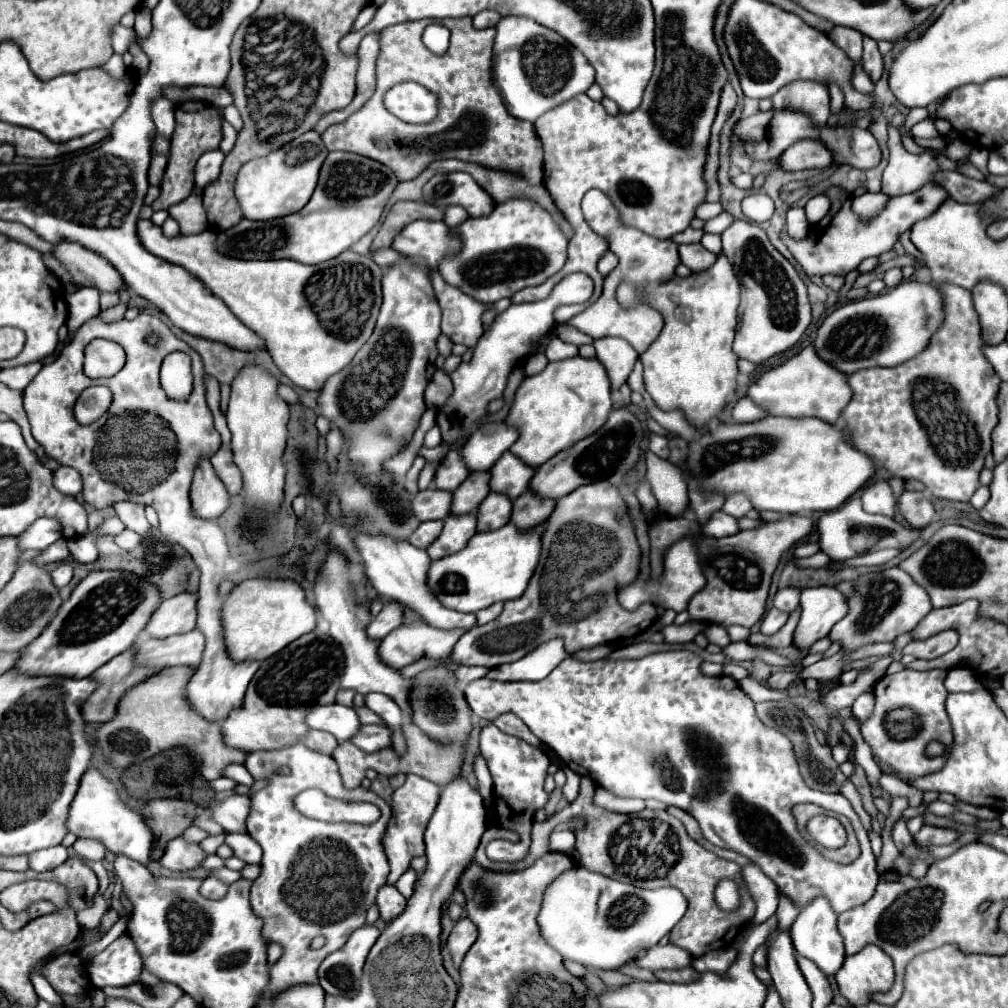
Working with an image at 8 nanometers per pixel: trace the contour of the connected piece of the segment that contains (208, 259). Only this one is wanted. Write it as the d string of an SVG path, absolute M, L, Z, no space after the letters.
M144 220L144 232L138 234L150 254L184 266L222 298L242 324L266 340L274 364L304 390L320 390L326 378L348 366L372 336L382 302L384 272L370 256L346 250L316 266L294 260L238 260L216 252L212 230L168 240L160 226Z

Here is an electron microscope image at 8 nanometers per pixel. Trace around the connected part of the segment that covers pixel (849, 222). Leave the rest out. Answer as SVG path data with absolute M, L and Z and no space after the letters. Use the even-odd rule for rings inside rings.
M932 182L928 186L922 186L916 192L891 198L878 218L874 218L870 224L862 224L858 220L858 216L850 210L850 206L852 206L852 194L850 192L846 192L840 186L830 186L822 194L826 198L830 198L830 202L832 202L830 212L820 222L816 222L808 228L806 238L794 240L788 234L788 230L784 230L784 234L780 234L784 238L784 244L792 252L794 260L802 266L802 270L808 276L826 276L826 274L846 276L864 258L880 256L880 254L888 252L902 232L910 230L914 226L914 222L930 218L940 208L940 202L944 202L944 198L948 198L948 192L942 186Z

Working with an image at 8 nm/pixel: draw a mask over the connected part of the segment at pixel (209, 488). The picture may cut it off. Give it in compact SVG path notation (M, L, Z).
M200 460L196 468L190 488L190 502L196 518L204 520L216 520L230 504L230 496L220 478L214 474L210 460Z

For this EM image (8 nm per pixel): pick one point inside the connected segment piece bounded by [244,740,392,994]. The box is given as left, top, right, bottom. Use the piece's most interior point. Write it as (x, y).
(316, 878)

